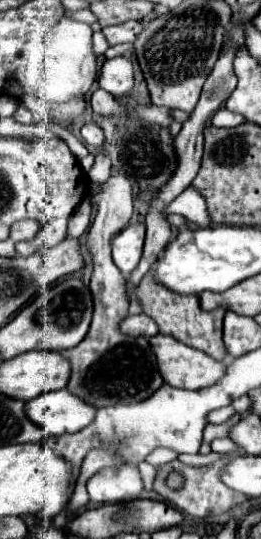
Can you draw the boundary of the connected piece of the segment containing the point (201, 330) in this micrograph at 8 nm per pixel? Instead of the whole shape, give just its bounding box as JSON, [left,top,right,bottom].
[136,269,228,361]

